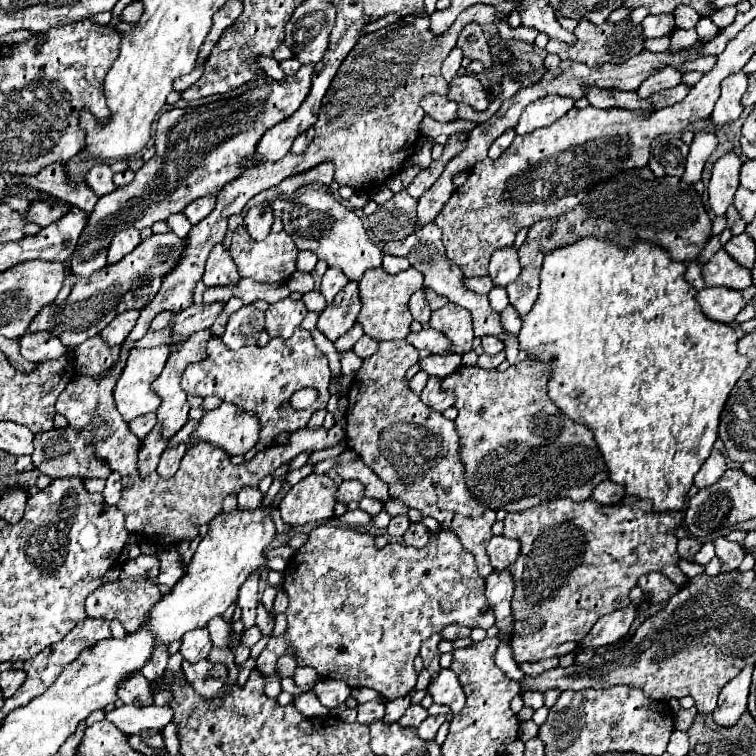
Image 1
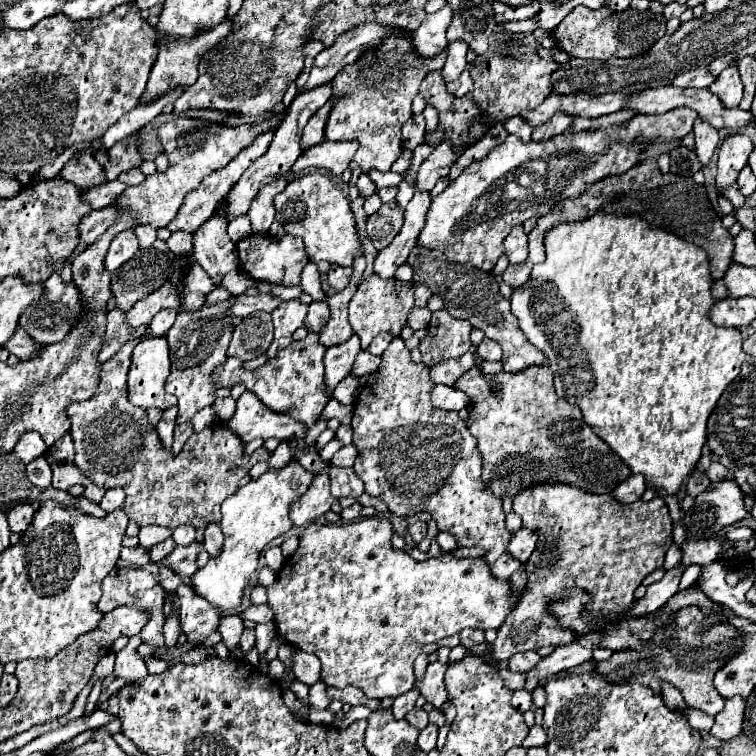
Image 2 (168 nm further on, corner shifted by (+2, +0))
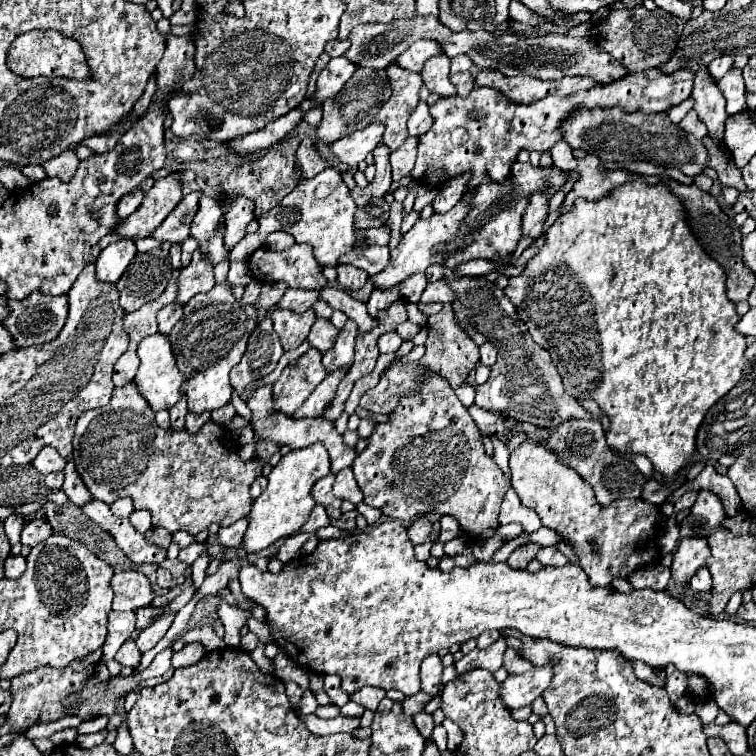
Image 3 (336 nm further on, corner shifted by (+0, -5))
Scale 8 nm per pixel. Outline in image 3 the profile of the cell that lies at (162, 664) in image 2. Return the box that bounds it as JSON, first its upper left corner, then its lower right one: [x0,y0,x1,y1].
[51,728,77,747]

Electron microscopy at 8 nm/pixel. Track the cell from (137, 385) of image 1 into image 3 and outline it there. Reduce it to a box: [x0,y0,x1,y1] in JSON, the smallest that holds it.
[136,333,184,411]

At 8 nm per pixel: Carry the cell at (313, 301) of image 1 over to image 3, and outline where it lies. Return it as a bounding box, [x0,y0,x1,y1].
[308,317,338,351]

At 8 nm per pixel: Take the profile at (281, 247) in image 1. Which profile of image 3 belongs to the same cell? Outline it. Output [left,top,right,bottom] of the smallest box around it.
[248,243,326,289]

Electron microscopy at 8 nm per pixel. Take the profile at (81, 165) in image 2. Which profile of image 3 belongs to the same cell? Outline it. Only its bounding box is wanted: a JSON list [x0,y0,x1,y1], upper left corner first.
[42,151,80,179]

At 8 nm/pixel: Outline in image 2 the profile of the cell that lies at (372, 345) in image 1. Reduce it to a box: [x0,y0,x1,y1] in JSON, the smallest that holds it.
[368,332,394,356]

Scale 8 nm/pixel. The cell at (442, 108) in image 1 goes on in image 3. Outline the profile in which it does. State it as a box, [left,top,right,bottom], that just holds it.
[422,55,456,99]

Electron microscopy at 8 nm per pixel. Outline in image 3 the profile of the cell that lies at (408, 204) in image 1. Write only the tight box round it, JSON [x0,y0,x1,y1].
[364,225,390,245]

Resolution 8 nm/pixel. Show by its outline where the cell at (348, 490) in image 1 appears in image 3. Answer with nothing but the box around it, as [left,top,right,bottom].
[334,469,362,505]

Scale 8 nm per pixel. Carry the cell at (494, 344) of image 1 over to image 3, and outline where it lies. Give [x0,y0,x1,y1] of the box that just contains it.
[480,341,496,367]

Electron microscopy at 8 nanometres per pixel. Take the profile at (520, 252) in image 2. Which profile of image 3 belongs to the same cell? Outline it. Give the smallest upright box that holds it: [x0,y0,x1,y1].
[522,191,548,239]

